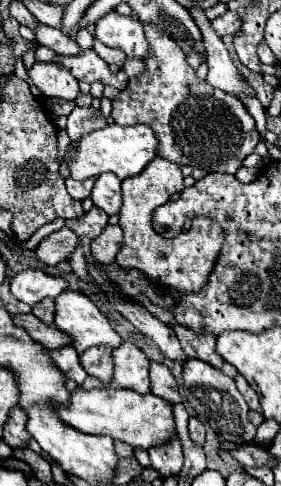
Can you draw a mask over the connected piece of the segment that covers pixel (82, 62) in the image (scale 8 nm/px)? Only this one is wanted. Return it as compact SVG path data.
M41 45L35 51L35 61L43 61L43 63L57 61L63 67L67 67L79 81L87 81L87 83L101 81L119 91L125 89L129 83L127 75L113 75L109 71L109 65L103 59L99 59L99 55L95 55L93 49L81 49L77 55L61 55L61 53L55 53L53 49Z

